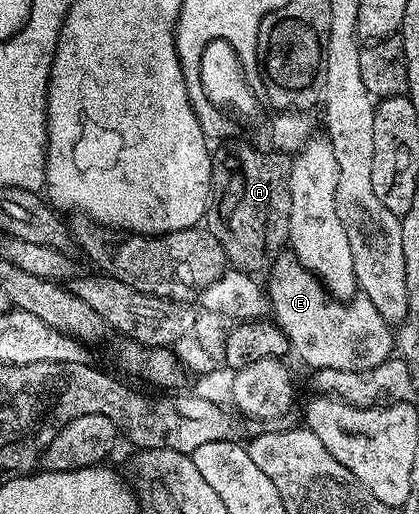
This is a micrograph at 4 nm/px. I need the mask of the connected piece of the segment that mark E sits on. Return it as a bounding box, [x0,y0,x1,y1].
[267,254,395,372]

